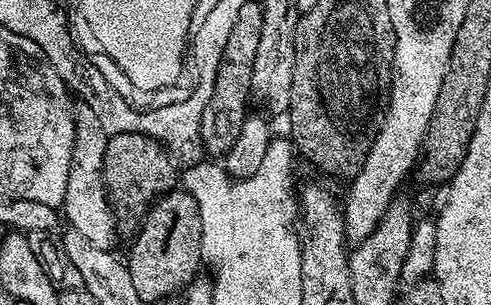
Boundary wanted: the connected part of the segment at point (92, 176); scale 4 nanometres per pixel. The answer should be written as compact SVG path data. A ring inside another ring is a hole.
M76 101L74 107L75 139L69 160L69 182L65 184L65 200L61 207L61 214L70 229L81 232L81 236L86 236L91 243L97 244L97 248L111 250L114 247L117 223L103 183L105 148L109 133L102 126L101 120L97 120L89 104Z

